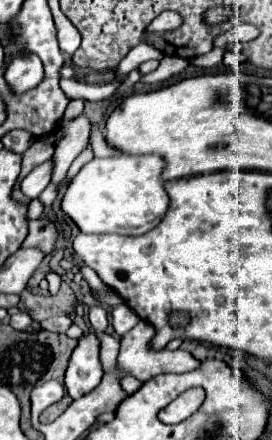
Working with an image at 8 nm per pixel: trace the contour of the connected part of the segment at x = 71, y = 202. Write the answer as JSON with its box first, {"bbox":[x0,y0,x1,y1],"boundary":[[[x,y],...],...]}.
{"bbox":[62,154,168,234],"boundary":[[[154,154],[92,158],[68,184],[62,198],[62,212],[74,220],[82,234],[144,234],[162,220],[168,208],[168,194],[160,178],[162,162],[164,160]]]}

